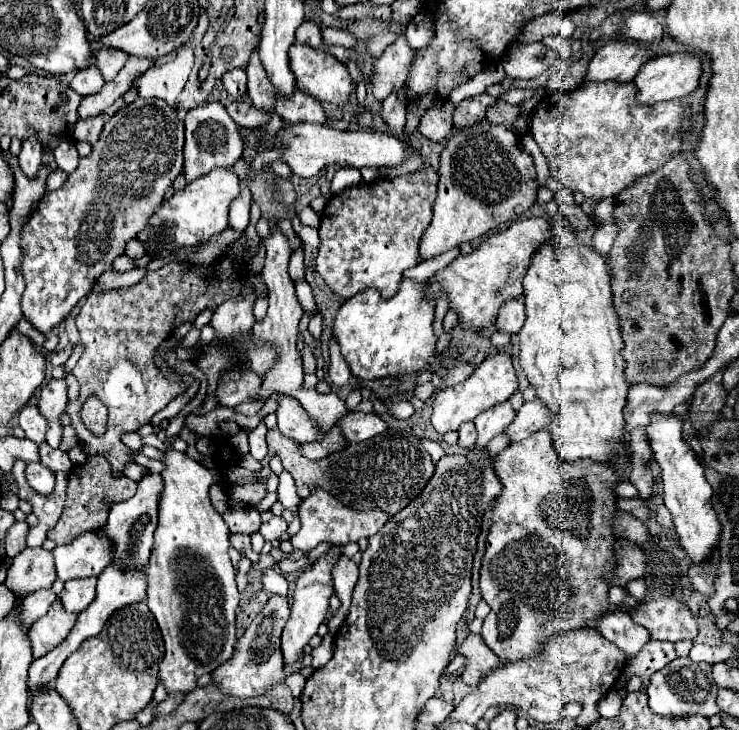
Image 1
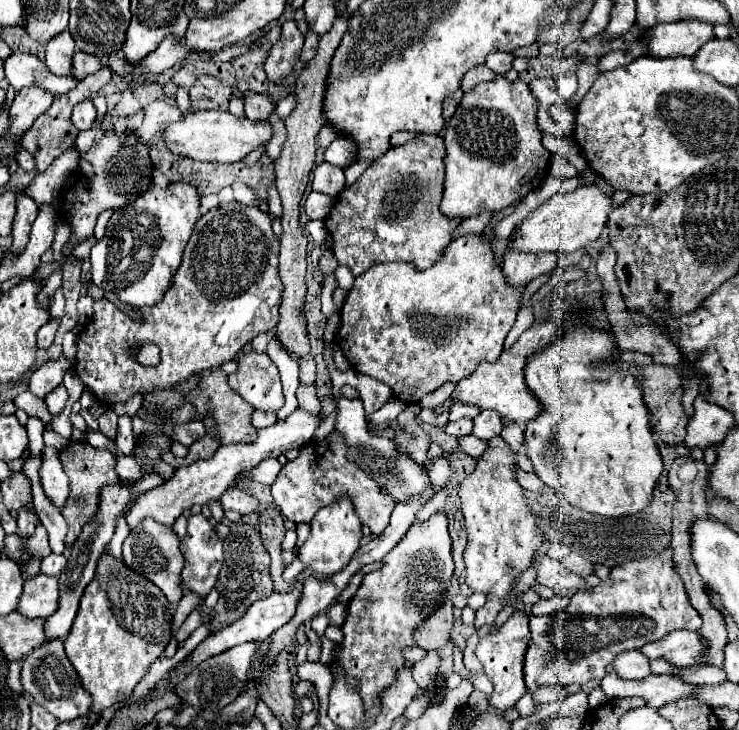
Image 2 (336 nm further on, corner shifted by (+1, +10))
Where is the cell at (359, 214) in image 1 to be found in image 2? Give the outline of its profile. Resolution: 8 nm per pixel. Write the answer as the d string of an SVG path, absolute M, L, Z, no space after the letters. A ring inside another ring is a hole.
M420 134L412 142L392 146L384 156L376 158L366 172L346 190L336 196L336 202L324 220L326 230L334 238L332 252L338 264L348 266L354 276L364 274L374 264L408 262L416 270L426 270L442 256L442 248L452 242L452 232L460 220L446 218L438 206L444 192L444 142L438 134Z

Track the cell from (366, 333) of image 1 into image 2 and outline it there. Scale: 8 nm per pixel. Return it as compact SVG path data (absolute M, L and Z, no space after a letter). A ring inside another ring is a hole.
M468 234L452 240L440 260L424 272L416 272L412 264L392 262L372 266L358 276L340 308L340 326L334 342L356 372L388 384L402 402L420 402L444 382L460 382L480 362L494 362L500 356L504 338L518 314L520 294L520 288L508 288L504 284L504 276L494 264L490 242L482 236Z

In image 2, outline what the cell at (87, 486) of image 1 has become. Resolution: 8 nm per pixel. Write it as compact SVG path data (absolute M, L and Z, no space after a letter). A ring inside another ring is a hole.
M72 442L72 444L68 444L68 448L64 448L60 452L60 460L64 464L64 472L70 478L70 498L68 498L68 504L66 504L64 512L62 512L62 516L68 520L66 548L70 548L74 544L74 540L78 538L82 524L86 524L94 516L94 512L98 508L102 484L118 480L118 474L114 472L116 456L110 454L108 450L92 448L90 444L84 444L84 442Z

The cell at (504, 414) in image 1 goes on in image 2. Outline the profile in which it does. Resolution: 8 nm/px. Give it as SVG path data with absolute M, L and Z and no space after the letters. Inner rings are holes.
M482 410L474 418L474 430L472 430L472 434L478 436L480 440L484 440L484 442L488 442L490 438L498 436L500 430L502 430L502 418L494 410Z

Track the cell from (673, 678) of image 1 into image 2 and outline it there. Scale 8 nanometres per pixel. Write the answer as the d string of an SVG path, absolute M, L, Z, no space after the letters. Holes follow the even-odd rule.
M638 650L620 654L614 662L614 668L620 678L628 678L628 680L644 680L650 676L648 658L642 656Z

